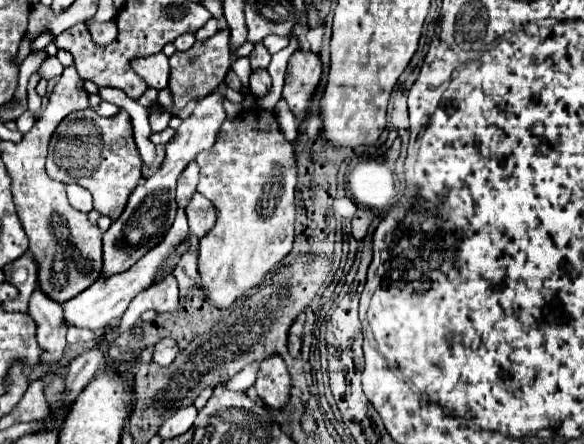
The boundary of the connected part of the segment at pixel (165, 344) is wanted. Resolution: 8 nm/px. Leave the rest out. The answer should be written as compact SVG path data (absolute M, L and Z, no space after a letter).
M160 339L154 349L154 363L168 367L178 355L178 345L174 339Z

